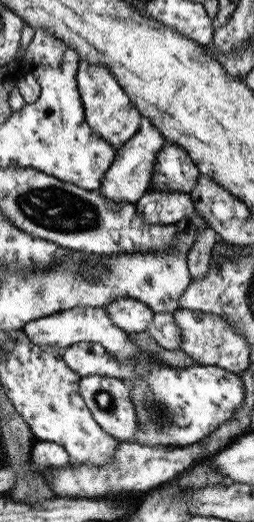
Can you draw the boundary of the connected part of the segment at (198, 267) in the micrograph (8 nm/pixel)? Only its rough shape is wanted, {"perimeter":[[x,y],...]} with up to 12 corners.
{"perimeter":[[209,227],[197,234],[187,257],[192,280],[208,273],[212,246],[221,237]]}

